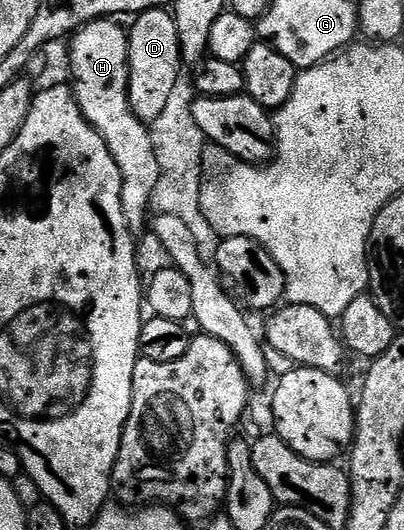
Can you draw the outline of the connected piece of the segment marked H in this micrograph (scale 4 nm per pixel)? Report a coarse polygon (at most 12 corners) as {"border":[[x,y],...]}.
{"border":[[80,26],[71,78],[121,172],[121,208],[146,231],[157,188],[148,123],[133,112],[127,35]]}

